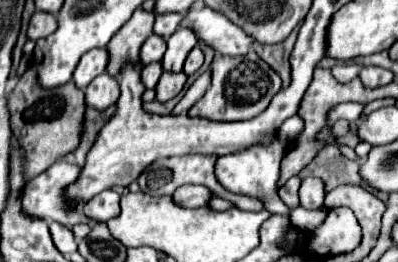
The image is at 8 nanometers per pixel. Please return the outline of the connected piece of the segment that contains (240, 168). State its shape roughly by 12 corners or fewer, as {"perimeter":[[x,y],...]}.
{"perimeter":[[275,137],[217,159],[229,191],[265,199],[289,215],[277,195],[287,143]]}

